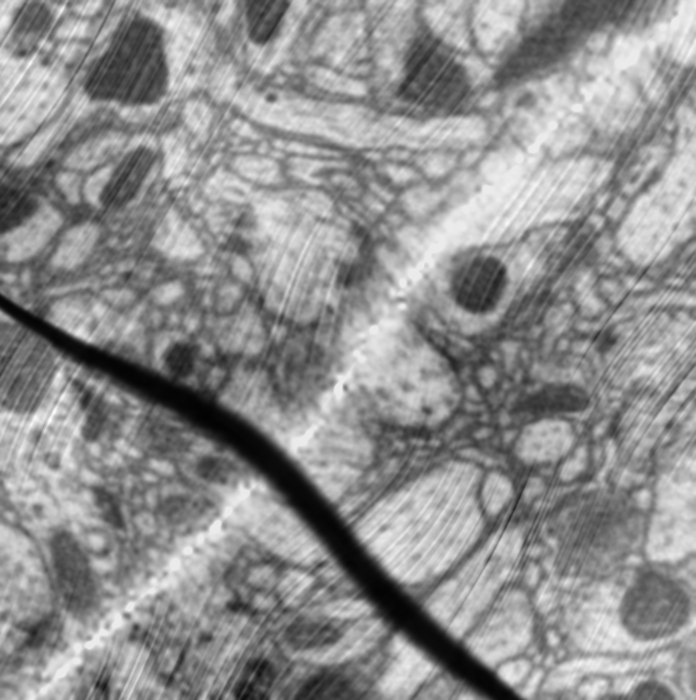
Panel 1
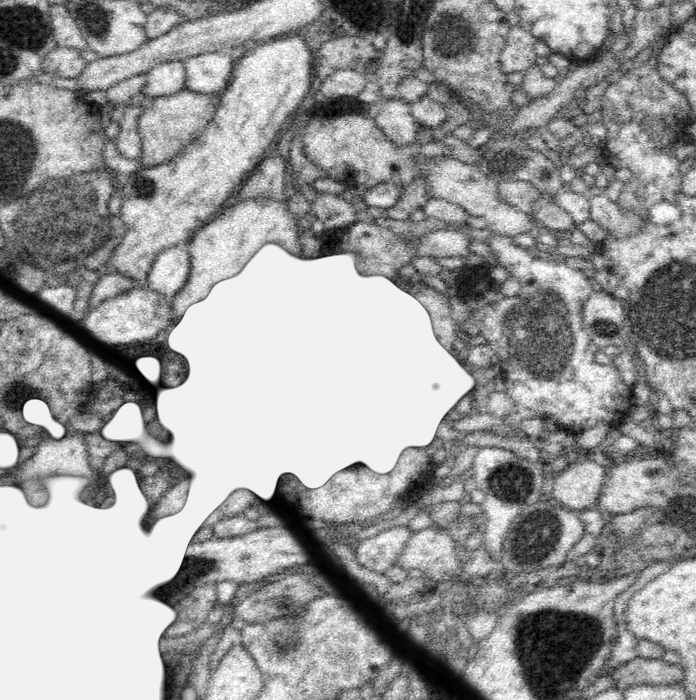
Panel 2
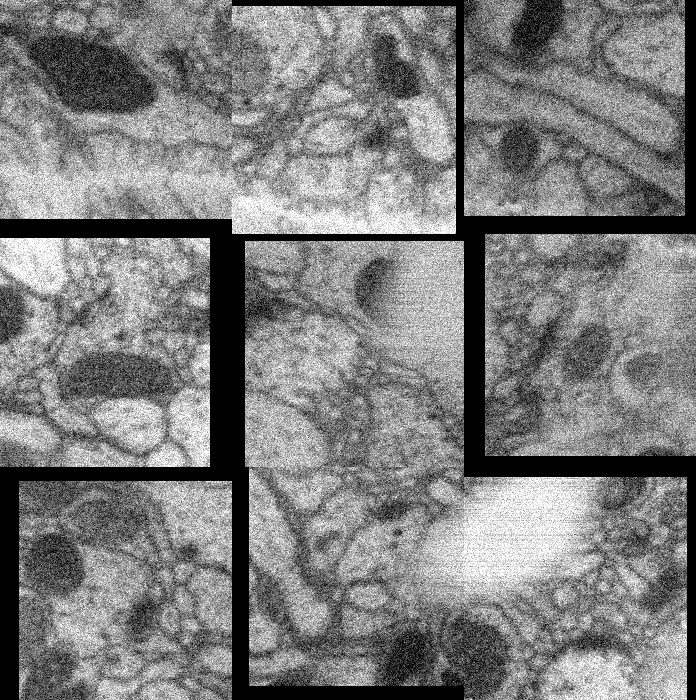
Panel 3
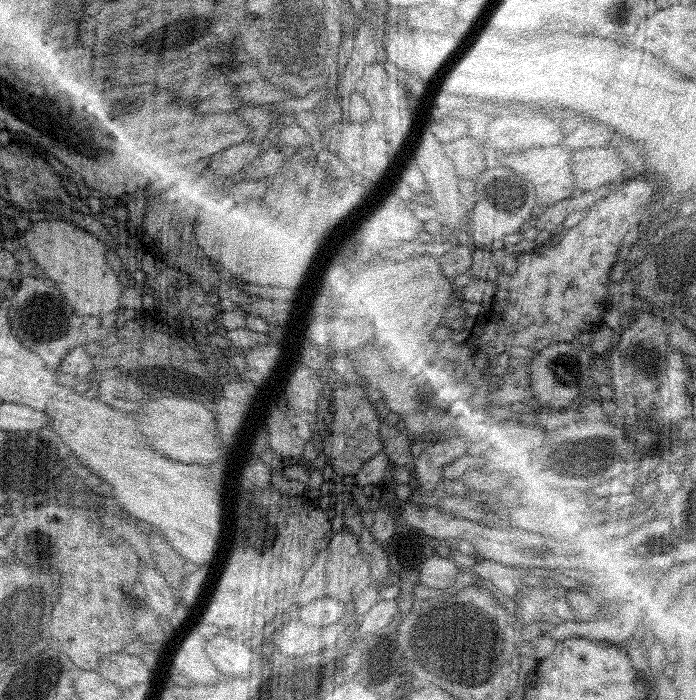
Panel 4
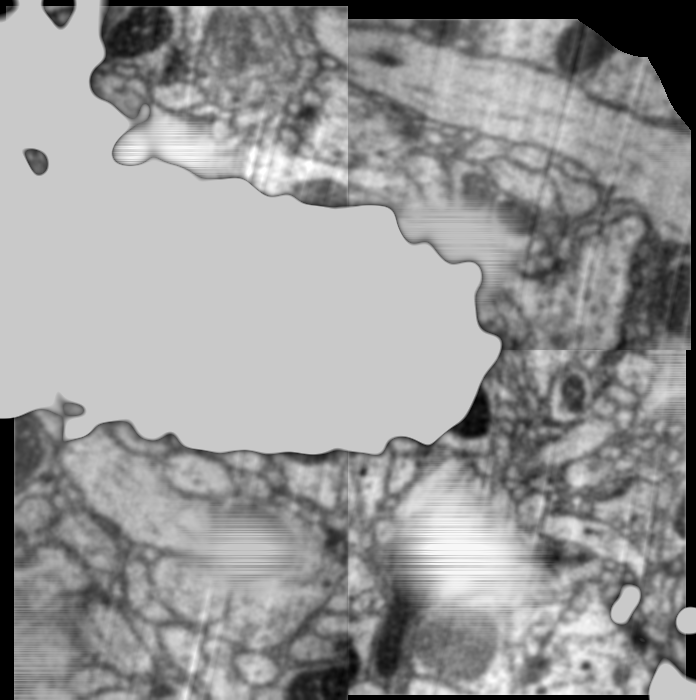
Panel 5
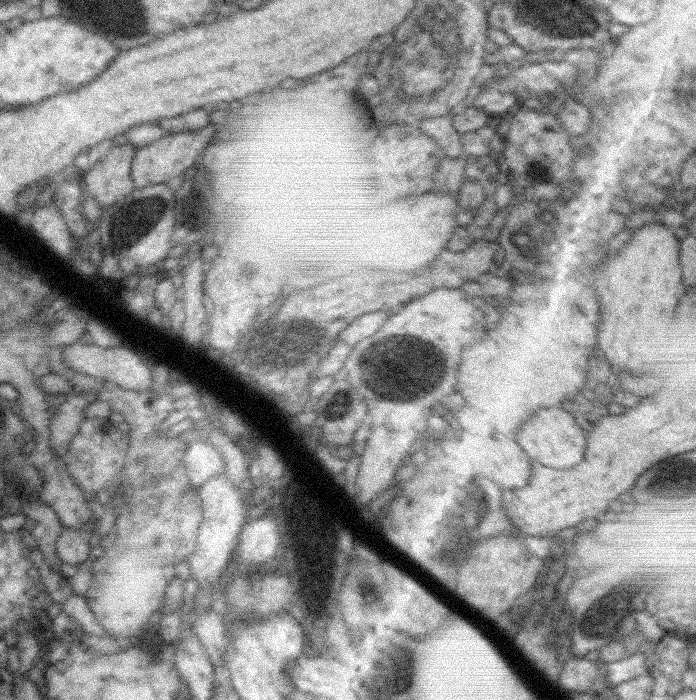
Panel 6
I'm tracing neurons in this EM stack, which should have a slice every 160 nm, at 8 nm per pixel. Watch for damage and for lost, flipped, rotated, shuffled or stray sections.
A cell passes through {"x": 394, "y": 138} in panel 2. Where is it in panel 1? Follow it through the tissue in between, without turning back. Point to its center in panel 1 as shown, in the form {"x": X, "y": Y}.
{"x": 295, "y": 583}

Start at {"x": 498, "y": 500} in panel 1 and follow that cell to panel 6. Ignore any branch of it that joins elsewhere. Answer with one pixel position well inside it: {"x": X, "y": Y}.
{"x": 502, "y": 460}

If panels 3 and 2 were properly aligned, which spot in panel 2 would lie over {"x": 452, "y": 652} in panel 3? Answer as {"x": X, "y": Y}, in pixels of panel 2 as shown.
{"x": 412, "y": 24}

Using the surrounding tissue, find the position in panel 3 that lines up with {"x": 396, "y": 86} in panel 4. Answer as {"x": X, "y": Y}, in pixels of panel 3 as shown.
{"x": 369, "y": 94}

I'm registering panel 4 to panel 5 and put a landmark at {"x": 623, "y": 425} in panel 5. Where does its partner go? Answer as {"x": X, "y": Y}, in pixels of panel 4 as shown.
{"x": 621, "y": 412}

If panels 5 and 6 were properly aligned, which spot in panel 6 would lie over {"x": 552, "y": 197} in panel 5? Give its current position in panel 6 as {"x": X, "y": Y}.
{"x": 117, "y": 196}

